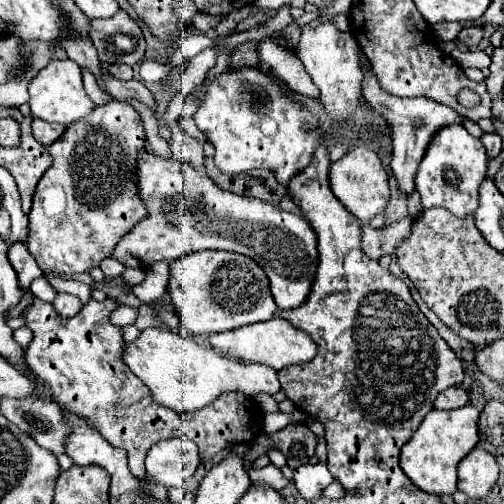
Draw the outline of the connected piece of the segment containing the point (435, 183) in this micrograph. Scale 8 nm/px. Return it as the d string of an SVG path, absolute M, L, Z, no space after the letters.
M453 123L441 127L427 145L427 151L419 163L415 177L415 189L421 195L423 209L443 207L461 219L473 215L479 207L479 185L485 179L487 163L489 157L483 143L469 135L463 125Z

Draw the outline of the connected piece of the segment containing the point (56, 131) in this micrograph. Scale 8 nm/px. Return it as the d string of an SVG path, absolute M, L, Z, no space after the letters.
M33 119L31 131L33 131L33 137L41 145L47 147L47 145L51 145L53 141L57 141L61 137L61 133L65 131L65 125L61 125L61 123L49 123L49 121L41 121L41 119Z

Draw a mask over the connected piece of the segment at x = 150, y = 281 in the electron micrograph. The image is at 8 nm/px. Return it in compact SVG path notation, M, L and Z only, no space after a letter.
M155 263L147 269L145 279L133 287L138 299L162 299L167 291L169 263Z

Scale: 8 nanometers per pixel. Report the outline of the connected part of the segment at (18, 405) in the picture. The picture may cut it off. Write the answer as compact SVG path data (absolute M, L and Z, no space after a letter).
M1 399L1 413L53 455L65 453L69 423L53 399Z

